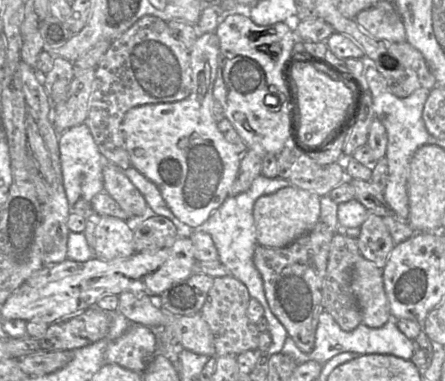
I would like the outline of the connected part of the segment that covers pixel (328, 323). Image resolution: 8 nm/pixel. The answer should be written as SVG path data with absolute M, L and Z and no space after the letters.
M324 310L319 316L314 348L309 353L302 352L300 349L298 351L307 355L307 360L314 360L321 365L342 352L356 352L360 355L388 354L409 360L413 353L412 340L399 330L395 321L396 319L390 316L390 319L381 327L371 328L360 323L354 330L345 331L332 315Z

